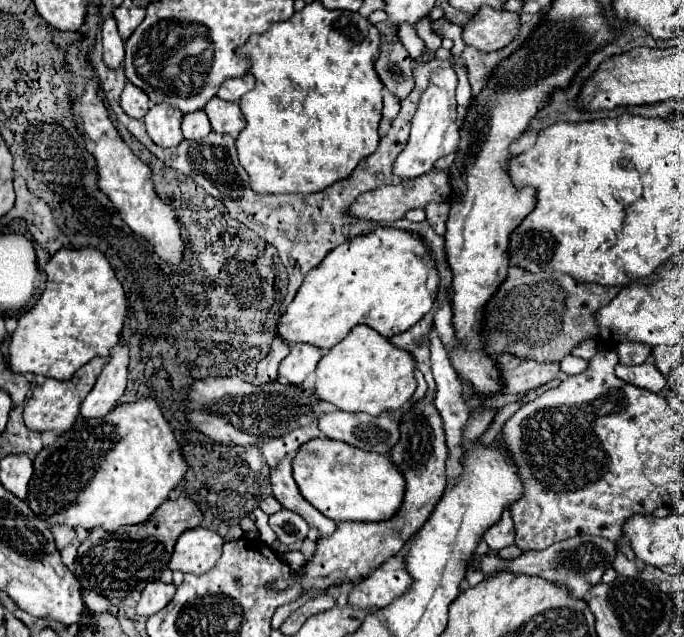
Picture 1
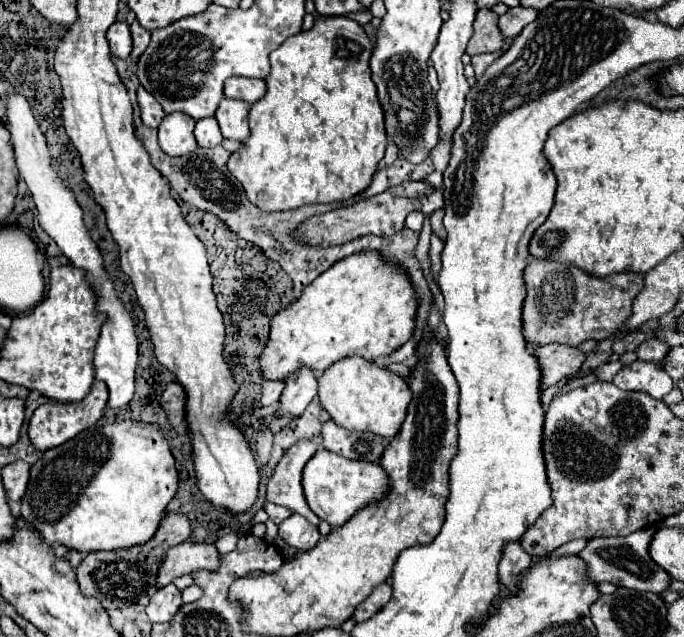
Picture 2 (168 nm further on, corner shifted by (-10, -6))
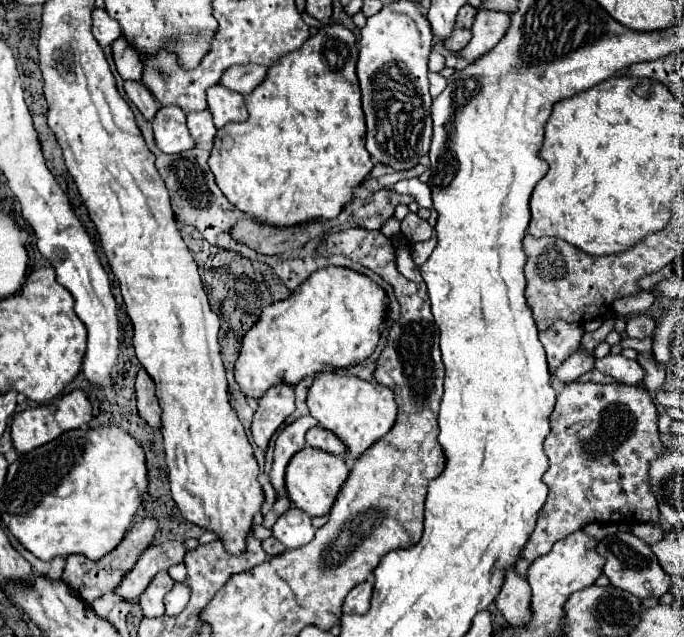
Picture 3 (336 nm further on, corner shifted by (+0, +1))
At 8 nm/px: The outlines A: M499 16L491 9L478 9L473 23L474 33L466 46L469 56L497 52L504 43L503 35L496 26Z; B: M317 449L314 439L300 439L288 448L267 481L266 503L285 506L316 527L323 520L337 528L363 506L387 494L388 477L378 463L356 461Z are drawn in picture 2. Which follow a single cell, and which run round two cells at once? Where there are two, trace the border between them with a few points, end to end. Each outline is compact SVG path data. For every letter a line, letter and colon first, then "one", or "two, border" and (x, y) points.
A: one
B: two, border (317, 450), (304, 464), (301, 473), (301, 485), (308, 507), (321, 520)

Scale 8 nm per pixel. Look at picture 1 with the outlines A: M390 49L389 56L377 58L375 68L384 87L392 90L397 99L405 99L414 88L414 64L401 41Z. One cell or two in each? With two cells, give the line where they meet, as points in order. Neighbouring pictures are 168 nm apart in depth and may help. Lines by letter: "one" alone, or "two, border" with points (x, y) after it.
A: one

